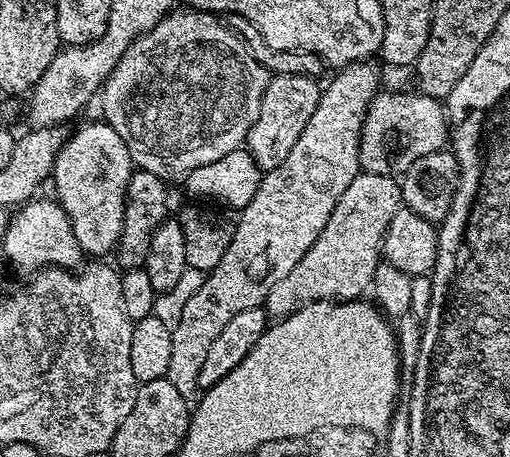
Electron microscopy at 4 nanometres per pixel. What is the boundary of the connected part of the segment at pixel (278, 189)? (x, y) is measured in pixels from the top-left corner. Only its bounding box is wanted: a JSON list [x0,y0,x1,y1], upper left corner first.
[164,60,380,396]

